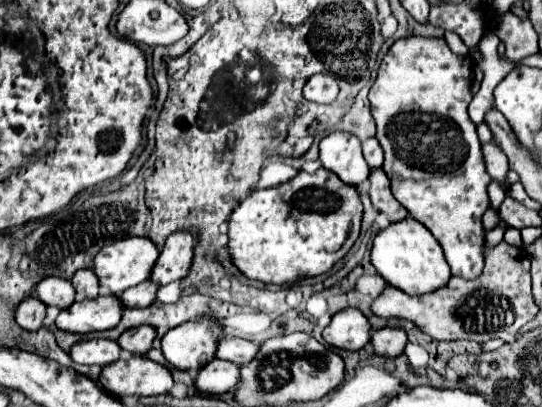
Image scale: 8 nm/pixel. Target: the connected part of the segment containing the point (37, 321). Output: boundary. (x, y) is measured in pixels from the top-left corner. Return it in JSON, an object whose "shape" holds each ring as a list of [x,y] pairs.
{"shape":[[[26,297],[16,307],[16,323],[26,331],[36,331],[42,327],[42,321],[46,317],[46,305],[42,301],[36,301],[36,297]]]}

